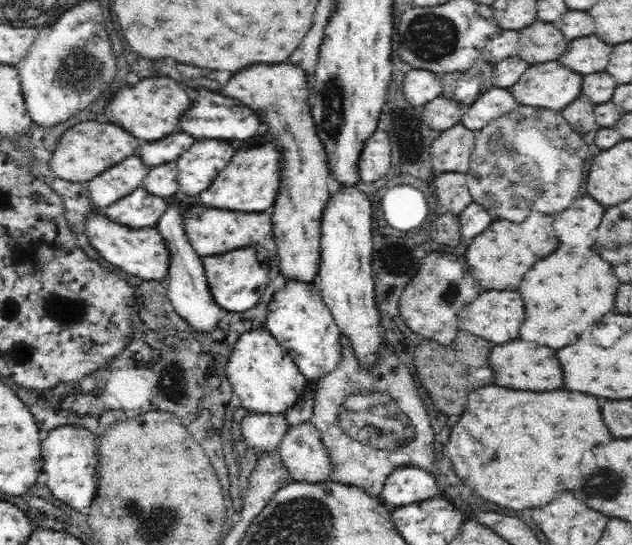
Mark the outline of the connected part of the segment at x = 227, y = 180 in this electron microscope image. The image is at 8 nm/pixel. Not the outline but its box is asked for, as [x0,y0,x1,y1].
[201,139,283,211]

